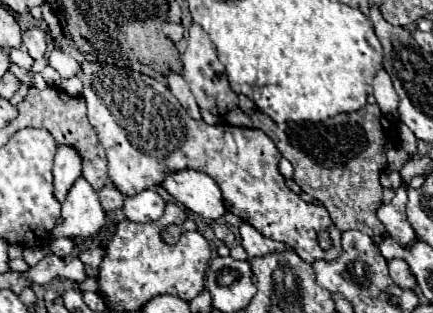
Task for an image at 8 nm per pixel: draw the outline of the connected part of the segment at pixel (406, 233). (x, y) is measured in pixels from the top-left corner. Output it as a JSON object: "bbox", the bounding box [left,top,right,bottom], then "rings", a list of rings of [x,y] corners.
{"bbox":[376,188,414,244],"rings":[[[398,188],[396,196],[392,198],[392,202],[388,204],[380,204],[380,208],[376,210],[378,220],[384,224],[386,232],[390,232],[394,236],[394,240],[402,240],[402,244],[410,244],[410,240],[414,240],[414,230],[406,218],[406,188]]]}

